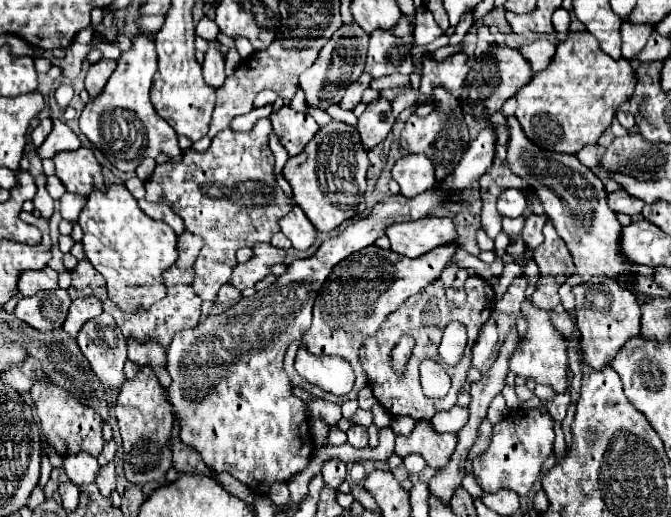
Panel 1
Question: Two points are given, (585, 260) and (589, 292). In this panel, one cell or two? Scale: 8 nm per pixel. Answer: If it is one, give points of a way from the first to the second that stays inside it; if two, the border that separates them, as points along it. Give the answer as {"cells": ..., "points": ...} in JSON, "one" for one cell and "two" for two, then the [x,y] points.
{"cells":"two","points":[[574,313],[576,311],[576,302],[575,297],[572,293],[572,287],[575,284],[579,285],[585,281],[593,281],[597,276],[618,278]]}

